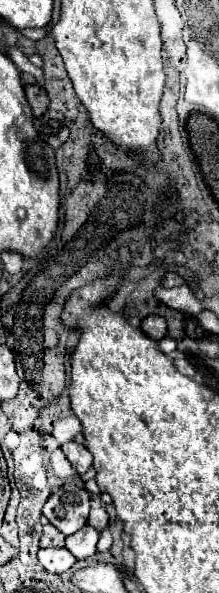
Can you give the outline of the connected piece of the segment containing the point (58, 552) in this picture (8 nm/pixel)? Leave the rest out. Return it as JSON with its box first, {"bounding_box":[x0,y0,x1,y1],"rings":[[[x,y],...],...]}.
{"bounding_box":[39,548,77,574],"rings":[[[41,548],[39,550],[39,562],[47,572],[63,574],[67,572],[77,560],[67,548]]]}

